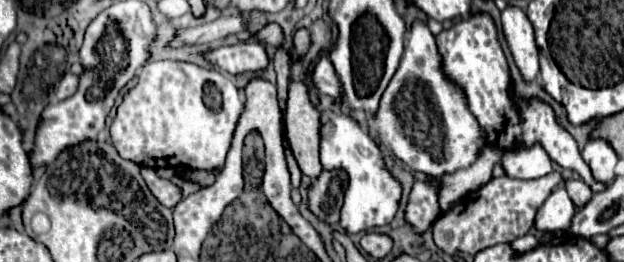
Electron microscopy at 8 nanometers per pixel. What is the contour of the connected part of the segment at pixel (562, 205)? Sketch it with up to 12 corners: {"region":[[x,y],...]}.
{"region":[[558,186],[540,206],[534,226],[568,232],[576,208]]}

